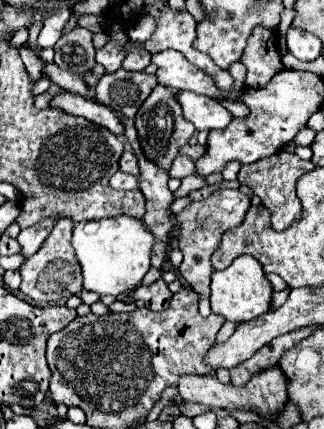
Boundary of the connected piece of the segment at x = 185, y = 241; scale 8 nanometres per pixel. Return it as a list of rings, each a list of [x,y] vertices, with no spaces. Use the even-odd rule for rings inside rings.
[[[218,190],[208,200],[192,202],[188,208],[184,208],[176,216],[178,226],[180,226],[180,238],[178,238],[180,250],[184,254],[184,260],[178,268],[178,272],[192,286],[192,290],[198,292],[200,298],[208,296],[208,292],[210,292],[210,276],[214,272],[214,268],[210,264],[210,256],[218,248],[222,232],[240,224],[248,208],[250,208],[250,198],[246,194],[242,194],[240,190]]]

